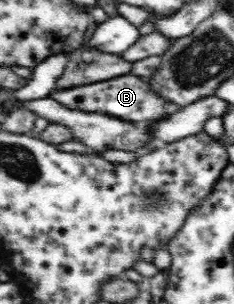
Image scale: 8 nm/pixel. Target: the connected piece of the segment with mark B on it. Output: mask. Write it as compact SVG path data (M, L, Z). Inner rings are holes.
M132 73L62 90L57 89L49 96L59 100L66 107L79 108L87 112L100 112L127 122L142 124L144 121L154 122L168 116L164 113L162 99L157 97L156 93L150 93L145 79Z

